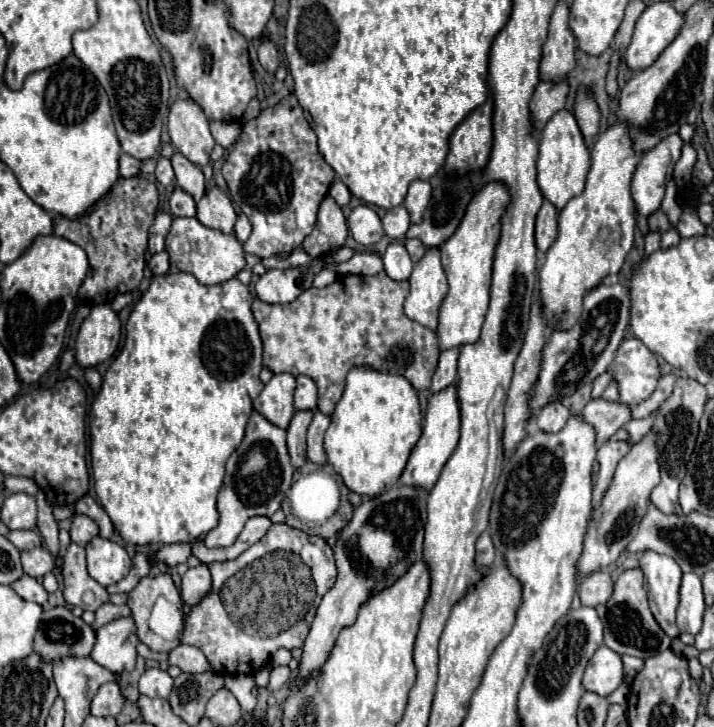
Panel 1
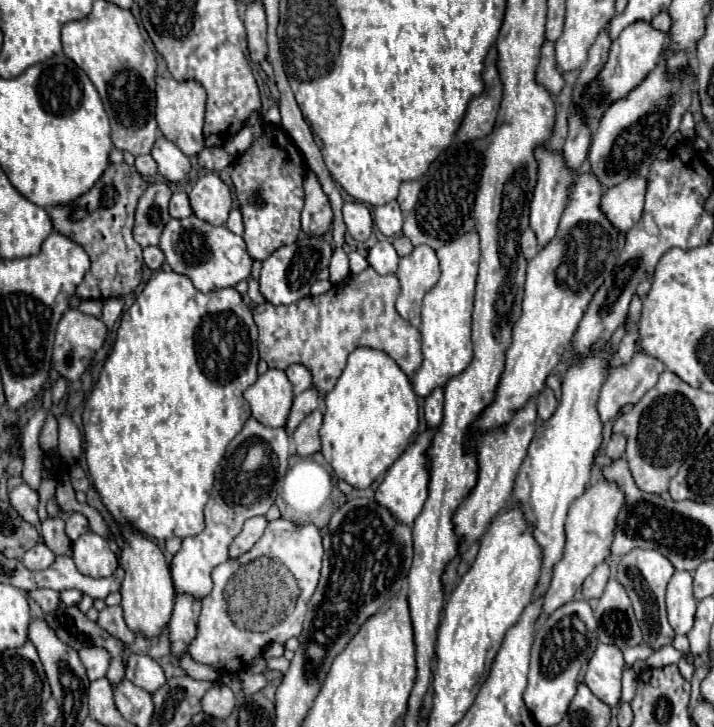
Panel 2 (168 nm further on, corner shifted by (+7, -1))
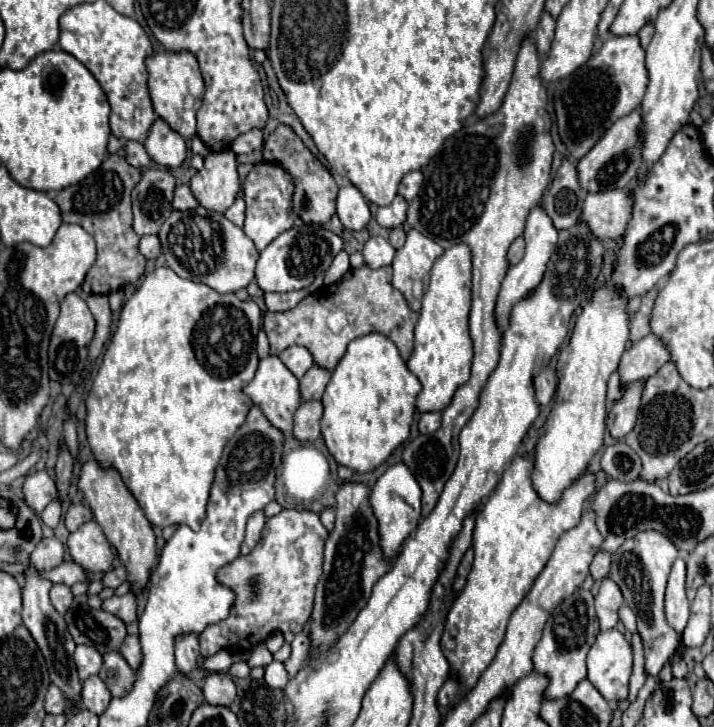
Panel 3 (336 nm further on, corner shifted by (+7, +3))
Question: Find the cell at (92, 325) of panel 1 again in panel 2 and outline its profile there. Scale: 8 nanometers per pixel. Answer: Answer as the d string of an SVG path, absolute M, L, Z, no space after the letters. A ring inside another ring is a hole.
M66 310L60 324L58 324L58 330L56 330L56 340L54 340L54 366L58 370L58 374L66 376L68 380L78 380L84 370L90 366L92 358L96 356L96 352L104 346L108 338L108 328L106 324L96 318L96 316L88 316L88 314L82 314L78 310Z

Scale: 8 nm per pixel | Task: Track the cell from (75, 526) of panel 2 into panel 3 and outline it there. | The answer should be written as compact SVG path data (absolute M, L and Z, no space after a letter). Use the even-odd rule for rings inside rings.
M72 504L64 516L64 524L70 532L74 532L78 526L82 526L84 522L90 522L90 520L94 520L94 516L92 516L90 508L86 508L84 504Z

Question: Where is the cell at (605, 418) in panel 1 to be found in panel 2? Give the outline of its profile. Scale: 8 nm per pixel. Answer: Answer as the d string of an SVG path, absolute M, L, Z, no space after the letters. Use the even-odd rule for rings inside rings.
M644 352L634 354L630 364L612 370L600 390L596 404L600 420L606 424L618 416L622 406L636 404L652 386L656 386L662 372L664 364Z

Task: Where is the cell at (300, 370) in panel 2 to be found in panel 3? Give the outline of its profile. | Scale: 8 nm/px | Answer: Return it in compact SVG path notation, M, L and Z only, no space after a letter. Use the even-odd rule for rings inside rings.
M290 346L284 352L280 352L280 360L294 372L296 378L302 378L304 372L314 364L312 354L304 346Z

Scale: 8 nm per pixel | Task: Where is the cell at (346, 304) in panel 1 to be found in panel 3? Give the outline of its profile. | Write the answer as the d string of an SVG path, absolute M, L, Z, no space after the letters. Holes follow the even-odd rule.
M362 266L350 270L344 278L332 286L322 286L320 290L306 296L294 310L288 312L266 312L264 332L270 340L270 354L278 356L288 346L304 346L314 356L314 362L322 368L334 370L340 358L346 352L350 340L364 336L368 332L380 332L392 338L402 354L408 360L414 344L414 326L418 322L418 312L414 312L406 298L392 286L392 268L384 266L372 270ZM404 316L406 316L406 346L404 346Z

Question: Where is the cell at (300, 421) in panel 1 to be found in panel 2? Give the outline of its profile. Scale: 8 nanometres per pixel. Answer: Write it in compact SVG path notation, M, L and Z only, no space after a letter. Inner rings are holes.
M310 388L310 390L306 390L306 392L302 392L300 396L294 398L294 404L292 404L292 410L290 410L290 416L288 416L288 422L286 422L286 432L288 432L288 436L292 436L294 430L296 430L296 426L298 426L312 410L318 408L320 400L322 400L322 398L318 396L318 392L316 392L314 388Z

